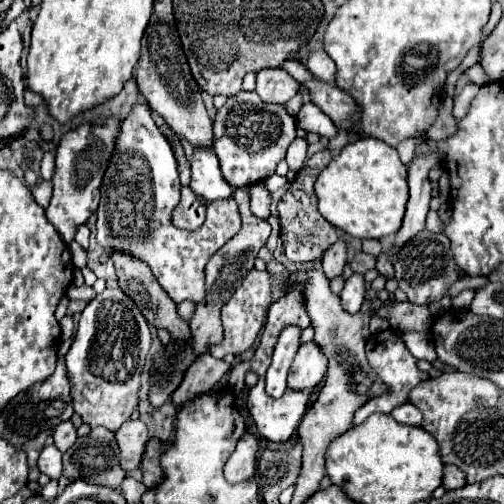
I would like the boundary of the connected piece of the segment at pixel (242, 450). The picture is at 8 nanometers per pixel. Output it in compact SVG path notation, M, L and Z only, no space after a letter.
M243 434L237 442L235 452L225 464L225 480L229 484L239 484L249 480L255 474L255 458L257 458L257 438L253 434Z

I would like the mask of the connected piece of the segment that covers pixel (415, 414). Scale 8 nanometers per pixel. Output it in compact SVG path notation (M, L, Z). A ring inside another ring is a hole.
M403 404L401 408L395 408L391 416L401 424L411 424L411 426L417 426L419 420L423 420L423 412L419 412L419 408L415 408L413 404Z

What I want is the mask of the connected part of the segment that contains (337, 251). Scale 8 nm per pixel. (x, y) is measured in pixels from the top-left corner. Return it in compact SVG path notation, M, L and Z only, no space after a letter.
M339 234L339 240L331 248L327 248L327 252L323 254L325 276L329 280L333 280L335 276L339 276L343 272L345 264L347 264L347 244L345 244L343 236Z

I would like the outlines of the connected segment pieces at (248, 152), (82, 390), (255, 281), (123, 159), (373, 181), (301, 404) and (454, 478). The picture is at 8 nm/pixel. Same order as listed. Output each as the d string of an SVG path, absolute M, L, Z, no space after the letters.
M241 90L217 110L213 132L213 146L221 162L223 178L235 188L245 188L269 178L275 172L277 164L285 158L289 144L297 138L297 120L287 112L285 104L267 104L259 100L257 92Z
M121 288L105 290L97 294L87 308L81 312L77 322L77 332L73 336L73 344L65 356L67 362L67 376L71 380L71 398L75 412L81 414L83 422L91 428L105 426L109 430L121 428L127 420L131 420L133 410L139 406L139 388L141 388L141 374L147 364L147 354L151 348L151 330L145 316L131 304L131 298L125 296Z
M253 269L247 274L241 286L233 292L231 300L221 308L221 322L223 322L223 330L225 330L225 340L219 346L211 346L211 354L215 358L225 358L227 354L241 356L253 346L253 342L257 340L257 336L263 328L263 318L269 312L273 286L275 286L275 276L269 272L257 272L257 269Z
M137 102L133 110L127 114L121 134L117 138L115 154L111 156L111 162L105 170L103 184L101 184L101 204L97 210L97 242L105 250L117 250L127 252L139 260L143 260L161 288L169 294L173 302L199 302L205 296L205 267L213 252L217 252L229 239L231 239L241 228L241 217L237 204L233 198L229 200L217 200L209 204L207 220L199 230L179 230L171 224L171 212L179 204L181 188L179 188L179 170L173 156L173 150L169 142L159 132L157 124L151 118L151 110L145 102Z
M365 136L347 144L341 154L329 162L317 176L315 194L323 218L349 236L383 238L397 234L407 204L407 166L399 160L395 148L373 136Z
M259 380L247 396L247 408L257 430L269 442L287 442L307 412L309 396L303 390L287 390L281 398L271 398Z
M445 466L445 474L443 474L443 486L447 490L457 490L457 488L463 488L467 484L465 476L463 476L463 470L461 468L455 468L455 466Z

